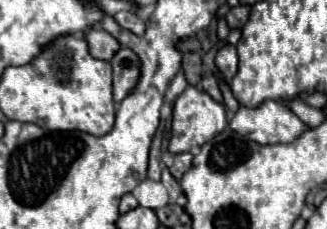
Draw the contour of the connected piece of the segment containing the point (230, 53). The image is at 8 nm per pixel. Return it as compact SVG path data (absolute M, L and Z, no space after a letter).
M225 45L225 47L219 49L219 53L215 57L215 65L217 65L217 69L223 73L223 77L227 81L231 81L235 77L237 63L239 63L239 59L237 59L237 51L235 51L233 45Z

